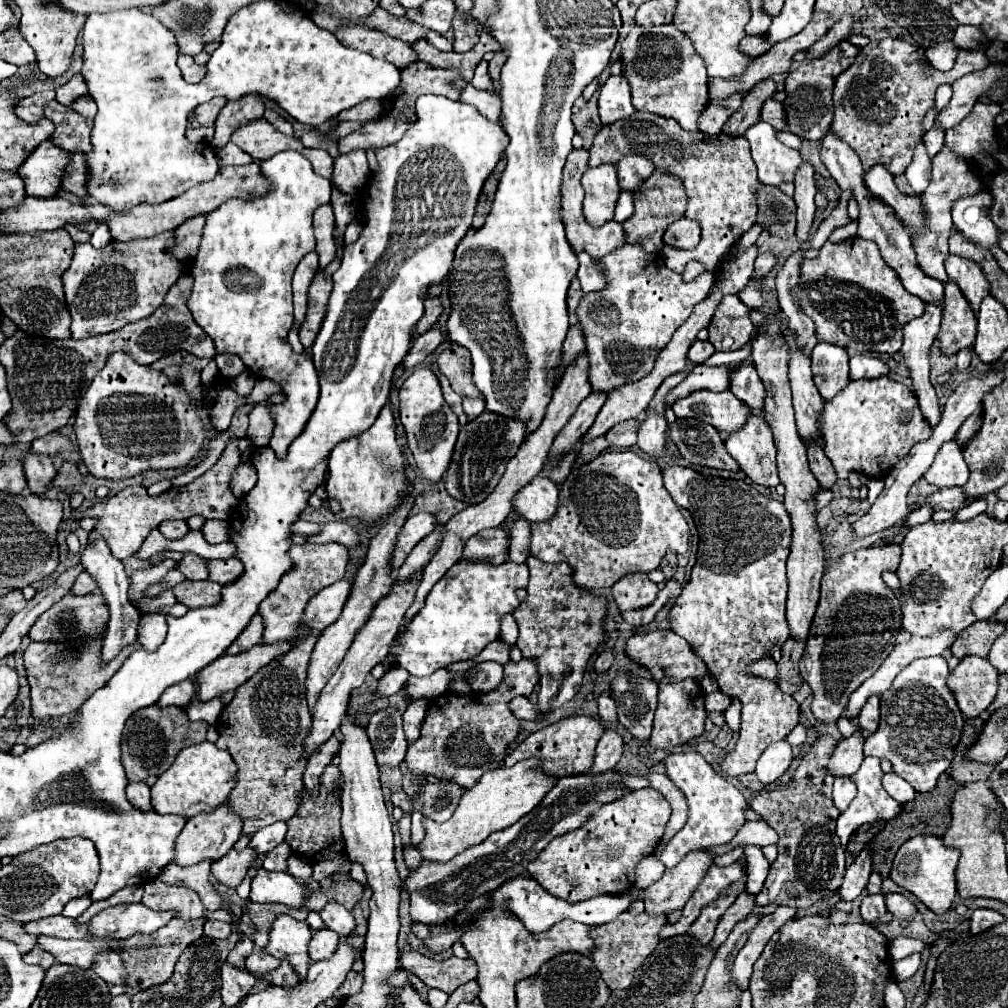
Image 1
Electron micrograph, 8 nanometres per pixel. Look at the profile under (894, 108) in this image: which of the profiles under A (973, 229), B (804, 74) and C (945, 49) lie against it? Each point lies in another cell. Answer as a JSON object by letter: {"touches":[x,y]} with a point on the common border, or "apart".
{"A":"apart","B":{"touches":[834,84]},"C":{"touches":[940,70]}}

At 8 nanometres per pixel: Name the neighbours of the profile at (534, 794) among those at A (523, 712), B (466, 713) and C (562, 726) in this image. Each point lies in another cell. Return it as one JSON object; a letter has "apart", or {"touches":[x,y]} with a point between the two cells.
{"A":"apart","B":{"touches":[483,774]},"C":{"touches":[539,766]}}

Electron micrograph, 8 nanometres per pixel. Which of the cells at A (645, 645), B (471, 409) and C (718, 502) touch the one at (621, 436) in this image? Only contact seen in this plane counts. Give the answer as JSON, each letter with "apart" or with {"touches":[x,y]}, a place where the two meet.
{"A":"apart","B":"apart","C":"apart"}

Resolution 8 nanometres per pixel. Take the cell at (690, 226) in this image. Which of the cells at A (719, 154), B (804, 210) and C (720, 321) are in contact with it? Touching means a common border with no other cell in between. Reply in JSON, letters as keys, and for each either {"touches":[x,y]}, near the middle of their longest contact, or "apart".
{"A":{"touches":[699,239]},"B":"apart","C":"apart"}

